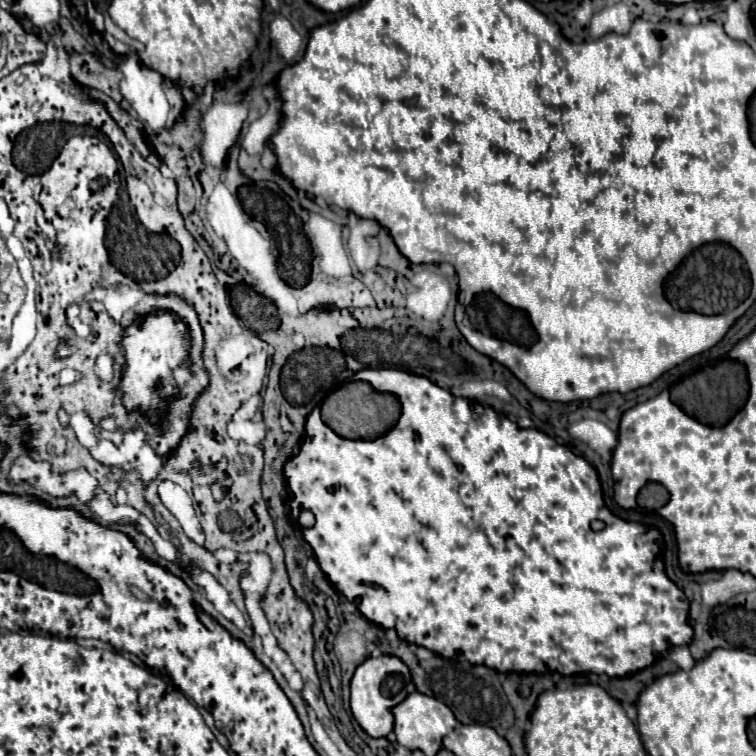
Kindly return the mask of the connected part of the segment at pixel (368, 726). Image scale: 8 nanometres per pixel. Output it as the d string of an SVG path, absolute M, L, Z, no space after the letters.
M382 654L378 658L368 658L366 662L362 662L356 668L352 682L350 682L350 708L352 708L356 722L370 736L380 738L380 736L388 736L392 732L392 726L394 726L392 708L408 696L408 690L404 692L404 678L406 678L406 686L408 686L408 682L410 682L408 666L400 658L388 656L388 654Z

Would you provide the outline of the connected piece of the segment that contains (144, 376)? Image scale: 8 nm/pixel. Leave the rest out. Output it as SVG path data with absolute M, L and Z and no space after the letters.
M152 310L138 324L130 324L122 332L120 352L124 356L126 368L116 386L118 400L128 412L140 410L146 418L162 422L168 414L170 400L178 394L178 384L174 380L174 370L190 368L190 330L188 324L170 310Z

